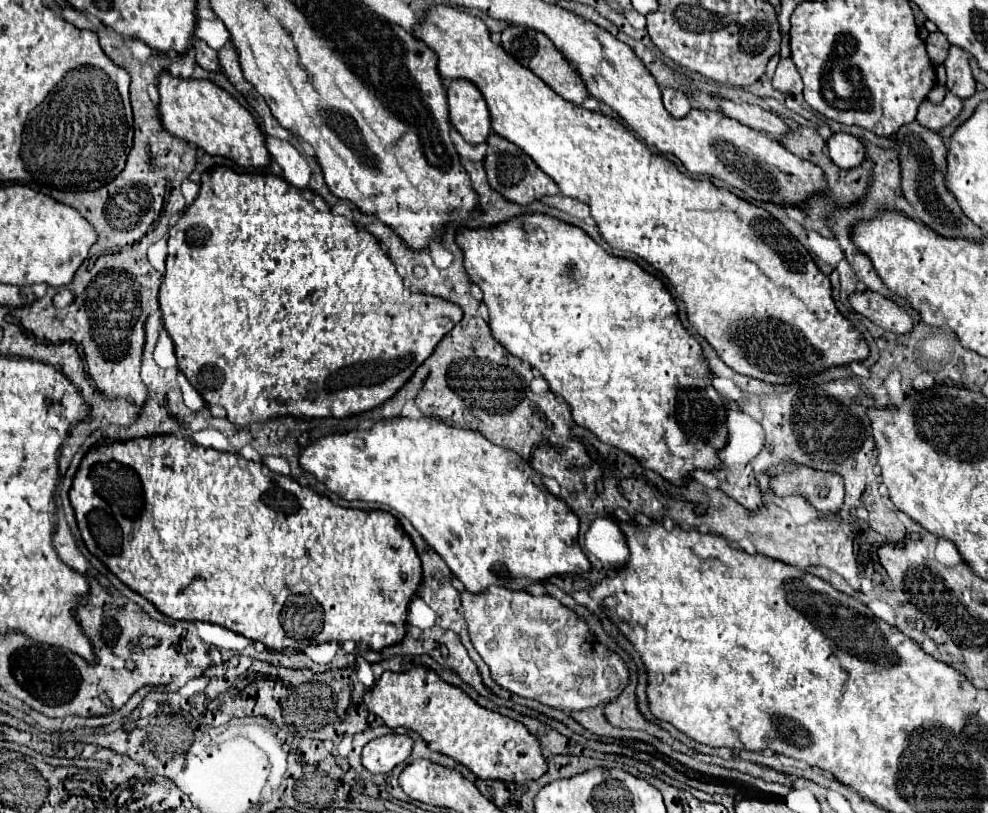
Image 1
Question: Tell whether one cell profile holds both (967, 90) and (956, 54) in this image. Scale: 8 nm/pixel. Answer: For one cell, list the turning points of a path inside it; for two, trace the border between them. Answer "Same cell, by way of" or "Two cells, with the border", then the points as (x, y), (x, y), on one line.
Same cell, by way of (965, 74)

